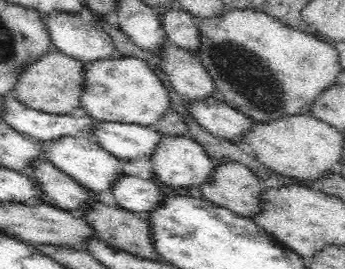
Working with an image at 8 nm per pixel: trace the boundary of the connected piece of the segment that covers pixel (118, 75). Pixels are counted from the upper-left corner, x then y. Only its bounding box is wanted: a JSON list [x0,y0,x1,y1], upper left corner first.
[81,56,171,127]

